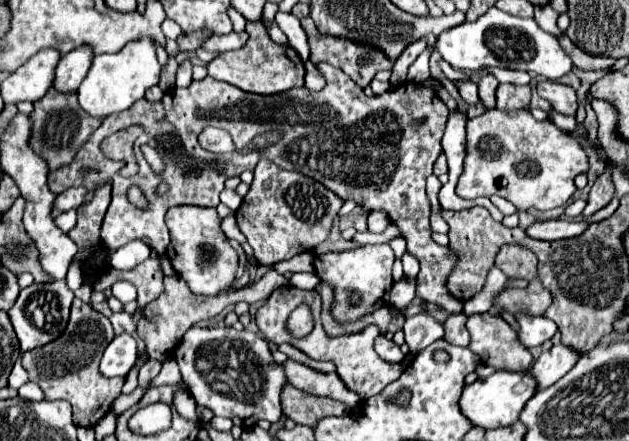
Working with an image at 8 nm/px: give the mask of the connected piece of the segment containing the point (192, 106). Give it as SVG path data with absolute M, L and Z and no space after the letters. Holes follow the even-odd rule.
M320 63L318 69L328 81L328 85L318 93L300 87L280 95L256 95L238 91L228 83L206 77L202 81L194 81L186 89L176 87L166 91L164 99L158 103L148 103L142 99L134 107L106 117L98 131L94 131L76 153L72 163L50 171L48 185L54 193L62 193L68 187L78 185L92 189L94 185L104 185L108 179L112 179L112 203L104 217L102 243L108 249L120 249L134 239L148 237L156 253L162 255L170 243L170 235L164 223L166 211L176 205L218 207L218 195L224 187L224 181L228 177L240 175L246 169L252 171L260 159L258 151L248 155L242 155L240 151L258 133L280 129L284 131L284 137L280 143L266 151L266 159L274 161L282 169L298 171L320 181L342 199L354 199L368 211L386 211L390 221L400 227L408 243L408 251L420 261L416 295L428 303L440 305L448 313L460 313L462 301L456 301L446 289L446 277L456 263L456 255L448 247L436 245L430 239L430 201L426 193L428 175L432 173L434 161L442 153L440 139L446 127L448 107L442 103L434 89L424 87L422 83L408 81L382 95L368 97L362 87L356 85L344 71L326 63ZM420 119L426 121L416 127L416 121ZM130 125L140 125L144 129L134 143L140 173L132 179L120 179L118 171L124 167L124 161L106 159L100 151L100 143L108 135ZM208 125L228 131L236 151L222 155L206 153L206 149L198 145L196 137ZM142 145L152 145L164 157L166 171L162 175L152 173L140 151ZM84 167L90 169L86 175L82 173ZM132 183L144 189L150 201L146 211L138 211L128 203L126 189ZM158 183L168 185L164 195L156 195Z

